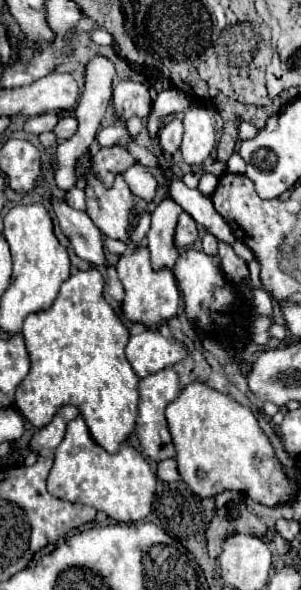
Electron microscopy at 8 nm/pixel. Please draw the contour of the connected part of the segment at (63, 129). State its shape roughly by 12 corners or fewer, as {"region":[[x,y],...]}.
{"region":[[60,114],[54,128],[60,140],[76,132],[76,118],[72,114]]}

